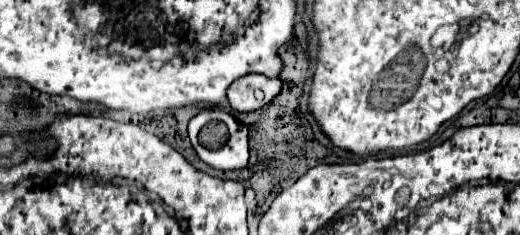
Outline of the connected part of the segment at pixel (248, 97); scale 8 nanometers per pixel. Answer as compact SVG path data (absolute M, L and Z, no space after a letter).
M261 74L241 76L227 88L227 100L237 112L253 112L269 104L279 92L283 82L279 78L267 78Z

